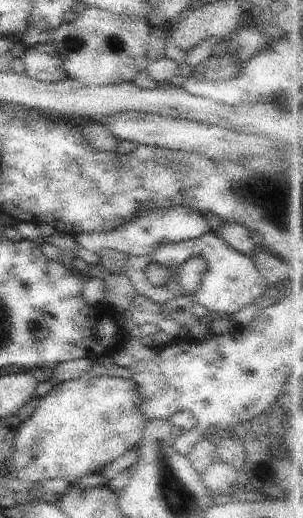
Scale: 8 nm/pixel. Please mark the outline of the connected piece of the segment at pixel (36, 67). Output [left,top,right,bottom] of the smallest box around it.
[22,42,67,83]

